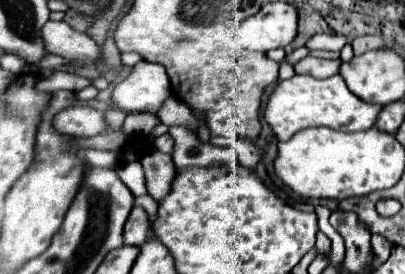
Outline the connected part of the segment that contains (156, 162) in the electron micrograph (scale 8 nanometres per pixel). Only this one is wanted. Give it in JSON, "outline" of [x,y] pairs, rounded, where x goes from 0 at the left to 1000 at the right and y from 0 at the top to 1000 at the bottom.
{"outline":[[[373,551],[353,566],[348,602],[358,617],[358,661],[368,712],[393,741],[422,697],[422,668],[432,653],[432,602],[422,566],[402,566],[398,551]]]}

